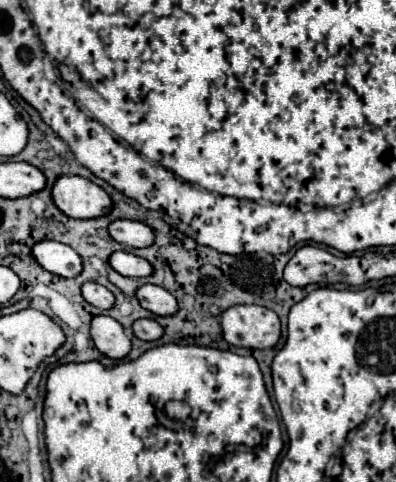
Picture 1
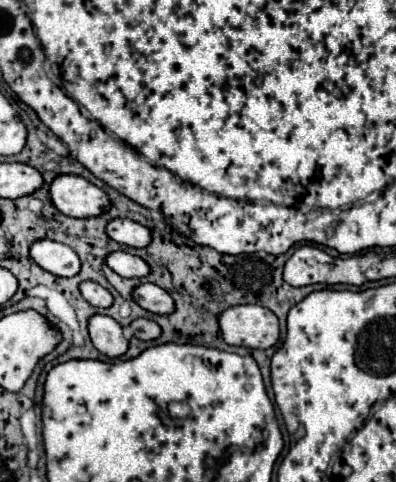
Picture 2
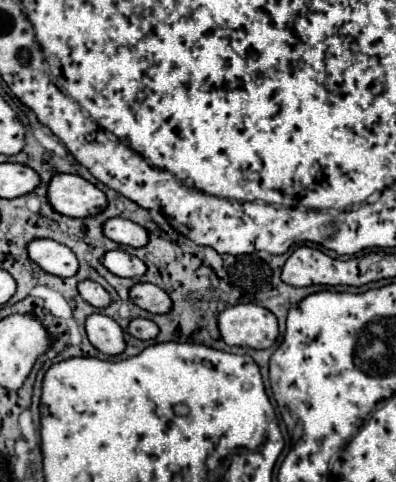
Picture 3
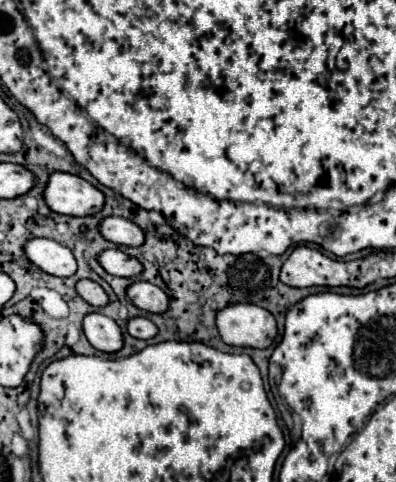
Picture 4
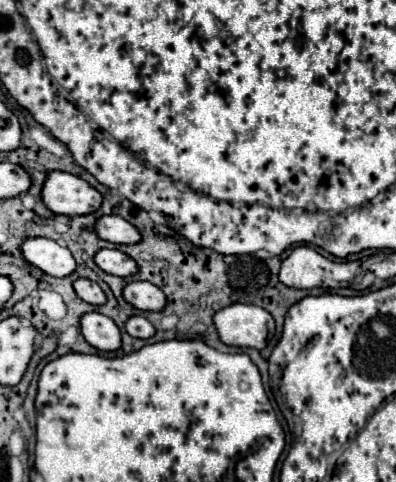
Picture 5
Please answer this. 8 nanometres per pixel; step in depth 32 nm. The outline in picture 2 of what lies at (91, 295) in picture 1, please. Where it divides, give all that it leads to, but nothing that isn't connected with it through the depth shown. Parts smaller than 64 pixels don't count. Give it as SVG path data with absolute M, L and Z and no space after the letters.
M90 280L80 284L80 292L82 292L84 300L90 302L92 306L96 306L96 308L110 308L112 302L114 302L112 294L110 294L106 288L102 288L100 284L90 282Z

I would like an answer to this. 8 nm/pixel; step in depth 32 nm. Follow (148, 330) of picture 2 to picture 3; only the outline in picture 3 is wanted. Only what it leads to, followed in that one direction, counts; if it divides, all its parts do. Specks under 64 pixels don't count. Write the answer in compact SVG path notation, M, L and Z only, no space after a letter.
M134 318L130 322L128 330L134 338L140 338L140 340L152 340L160 332L160 328L156 328L156 324L152 320L146 320L146 318Z

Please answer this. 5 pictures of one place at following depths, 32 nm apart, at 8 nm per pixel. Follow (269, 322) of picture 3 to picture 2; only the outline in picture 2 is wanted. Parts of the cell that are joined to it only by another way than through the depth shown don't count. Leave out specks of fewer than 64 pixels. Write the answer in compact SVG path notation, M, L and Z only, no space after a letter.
M230 306L220 314L222 338L232 346L270 348L280 338L278 318L264 306Z

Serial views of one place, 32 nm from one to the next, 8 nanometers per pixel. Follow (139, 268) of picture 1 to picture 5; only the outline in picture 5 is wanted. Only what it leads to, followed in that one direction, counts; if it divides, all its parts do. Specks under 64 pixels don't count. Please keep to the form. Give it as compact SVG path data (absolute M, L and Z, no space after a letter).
M100 250L96 256L94 256L96 264L108 272L108 274L114 274L114 276L122 276L122 278L128 278L128 276L134 276L138 272L138 264L126 256L124 252L120 250Z

